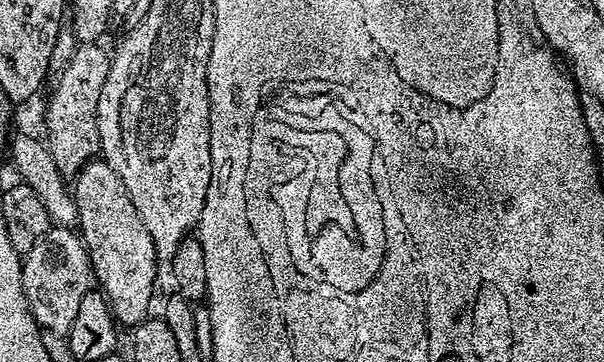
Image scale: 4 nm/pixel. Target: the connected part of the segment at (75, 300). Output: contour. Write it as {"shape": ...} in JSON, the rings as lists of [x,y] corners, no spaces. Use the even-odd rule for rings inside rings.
{"shape":[[[60,225],[54,226],[44,239],[37,242],[35,249],[24,256],[21,272],[23,273],[23,293],[27,293],[29,308],[37,318],[37,324],[44,330],[68,336],[69,330],[75,325],[75,319],[79,317],[79,307],[83,305],[83,297],[91,290],[89,252],[85,250],[81,235],[76,230]]]}

